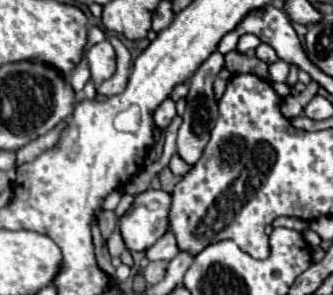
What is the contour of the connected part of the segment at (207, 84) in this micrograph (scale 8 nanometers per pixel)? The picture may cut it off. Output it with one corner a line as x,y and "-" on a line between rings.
220,52
210,54
210,58
206,62
202,62
202,66
196,70
196,74
190,78
190,92
186,96
186,112
182,116
182,126
178,130
178,154
182,156
184,162
188,162
190,166
194,162
198,162
198,158
202,156
202,150
206,146
206,142
210,140
210,130
214,126
214,122
218,120
218,102
214,98
214,78
216,74
224,68
224,56

